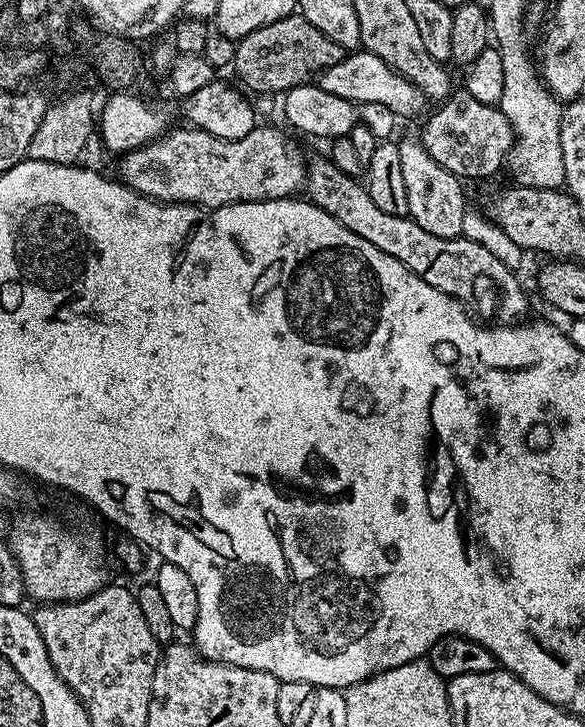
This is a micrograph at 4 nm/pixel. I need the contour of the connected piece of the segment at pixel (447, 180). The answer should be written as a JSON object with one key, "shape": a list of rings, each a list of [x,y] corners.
{"shape":[[[415,139],[399,141],[402,154],[402,179],[406,182],[406,198],[408,199],[408,216],[415,224],[422,226],[426,234],[434,234],[438,238],[463,237],[464,232],[464,188],[461,177],[444,169],[427,153],[420,142]]]}

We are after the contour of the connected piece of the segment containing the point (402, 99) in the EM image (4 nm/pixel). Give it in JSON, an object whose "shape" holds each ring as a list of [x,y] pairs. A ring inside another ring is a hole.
{"shape":[[[360,48],[351,51],[340,62],[330,68],[325,68],[319,75],[320,88],[328,93],[337,94],[338,97],[351,100],[352,103],[378,103],[386,106],[397,116],[404,118],[410,110],[421,108],[425,95],[422,90],[409,78],[405,78],[391,64],[387,63],[381,56],[367,52]]]}

